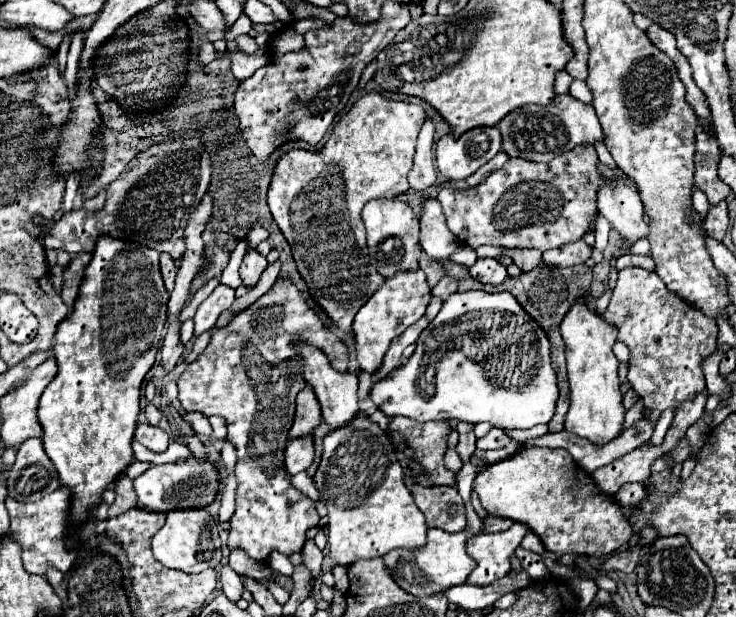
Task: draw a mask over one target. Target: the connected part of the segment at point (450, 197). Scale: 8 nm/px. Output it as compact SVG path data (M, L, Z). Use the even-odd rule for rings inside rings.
M577 146L553 158L549 164L509 158L503 168L495 170L473 188L441 188L437 200L447 212L449 230L471 248L493 244L545 252L577 242L585 232L595 228L599 218L595 196L601 186L615 186L615 182L601 176L595 148Z

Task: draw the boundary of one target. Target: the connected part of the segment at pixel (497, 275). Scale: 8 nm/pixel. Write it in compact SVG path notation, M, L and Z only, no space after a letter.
M479 258L473 268L469 268L469 274L483 284L501 284L509 276L507 268L495 258Z

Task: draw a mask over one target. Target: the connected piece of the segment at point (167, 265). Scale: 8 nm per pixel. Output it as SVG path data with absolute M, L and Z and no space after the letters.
M167 252L161 254L161 276L163 276L163 280L165 280L165 288L171 292L171 290L173 290L175 276L177 276L177 266L175 266L173 258L171 258Z

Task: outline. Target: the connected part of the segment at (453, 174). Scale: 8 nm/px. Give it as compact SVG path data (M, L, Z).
M477 126L455 138L445 134L437 142L437 168L445 178L465 180L501 150L497 126Z

